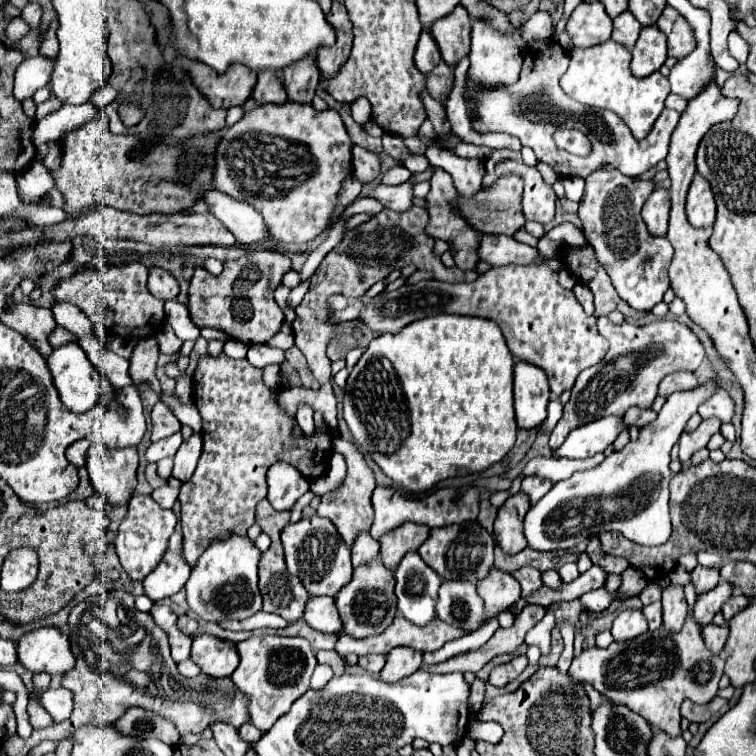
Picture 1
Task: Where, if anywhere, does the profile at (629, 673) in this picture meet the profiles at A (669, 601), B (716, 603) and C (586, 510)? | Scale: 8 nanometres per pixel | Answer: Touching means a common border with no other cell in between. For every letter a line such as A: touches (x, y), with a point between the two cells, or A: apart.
A: touches (676, 631)
B: touches (695, 620)
C: apart

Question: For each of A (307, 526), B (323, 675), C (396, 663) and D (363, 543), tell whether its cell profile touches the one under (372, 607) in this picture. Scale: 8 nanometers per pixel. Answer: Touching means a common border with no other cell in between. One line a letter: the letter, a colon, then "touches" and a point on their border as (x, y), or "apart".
A: touches (347, 583)
B: apart
C: apart
D: touches (366, 564)

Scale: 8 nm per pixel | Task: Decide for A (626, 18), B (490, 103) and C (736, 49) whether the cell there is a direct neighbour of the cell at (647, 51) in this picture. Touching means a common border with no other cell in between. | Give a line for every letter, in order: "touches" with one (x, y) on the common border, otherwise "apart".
A: touches (637, 38)
B: apart
C: apart

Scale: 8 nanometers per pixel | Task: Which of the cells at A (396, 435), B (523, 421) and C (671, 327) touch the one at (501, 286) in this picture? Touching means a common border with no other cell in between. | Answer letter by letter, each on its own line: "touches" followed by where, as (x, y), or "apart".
A: touches (463, 315)
B: touches (541, 369)
C: touches (598, 361)

